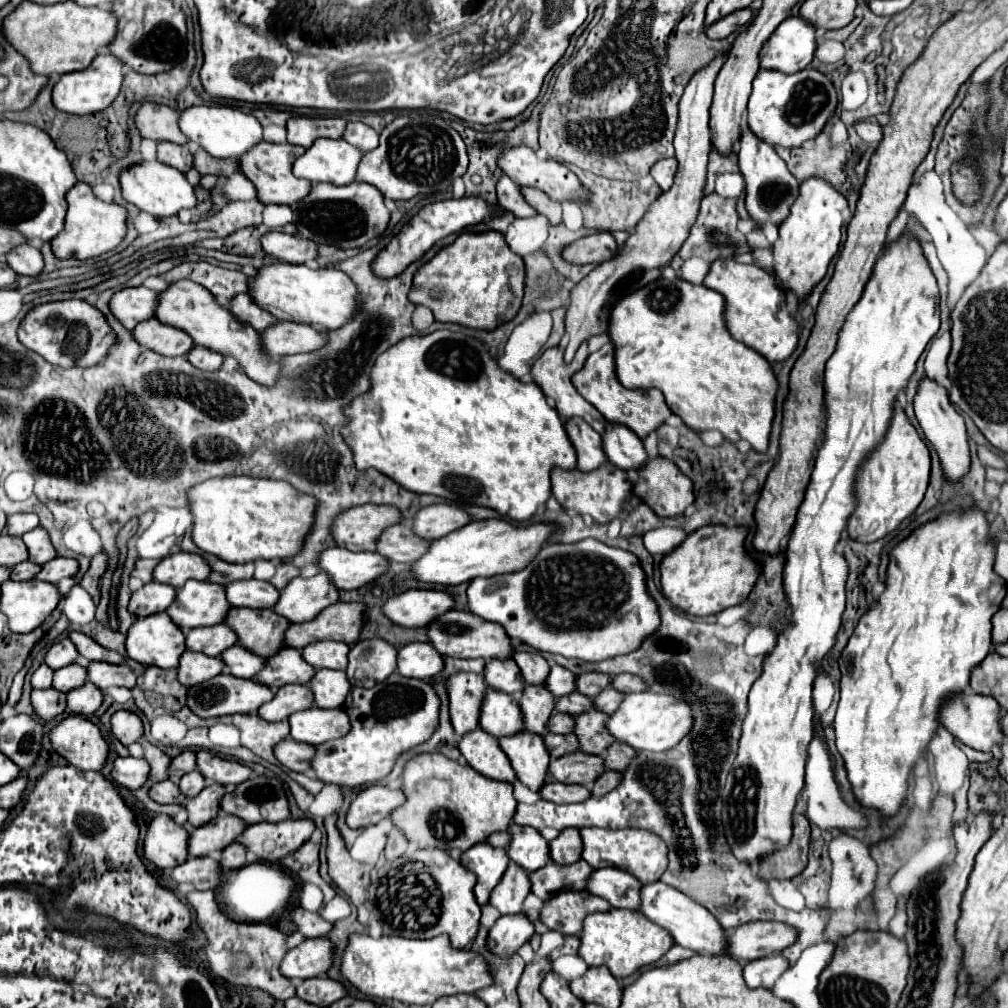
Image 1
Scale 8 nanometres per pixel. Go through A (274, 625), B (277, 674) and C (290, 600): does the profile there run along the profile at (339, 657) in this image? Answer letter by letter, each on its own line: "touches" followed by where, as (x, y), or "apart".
A: apart
B: touches (305, 660)
C: apart

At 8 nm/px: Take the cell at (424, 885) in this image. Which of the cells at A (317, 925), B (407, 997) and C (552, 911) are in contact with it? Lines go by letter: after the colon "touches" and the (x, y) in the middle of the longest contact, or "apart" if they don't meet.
A: apart
B: touches (426, 938)
C: apart

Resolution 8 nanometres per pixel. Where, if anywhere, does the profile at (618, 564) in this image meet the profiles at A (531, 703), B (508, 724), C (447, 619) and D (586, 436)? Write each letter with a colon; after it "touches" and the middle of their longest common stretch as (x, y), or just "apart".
A: apart
B: apart
C: touches (493, 621)
D: apart

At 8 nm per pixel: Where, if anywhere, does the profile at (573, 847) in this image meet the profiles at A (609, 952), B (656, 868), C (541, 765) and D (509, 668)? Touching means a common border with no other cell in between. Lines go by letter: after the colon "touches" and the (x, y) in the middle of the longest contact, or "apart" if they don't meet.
A: apart
B: touches (582, 843)
C: apart
D: apart

